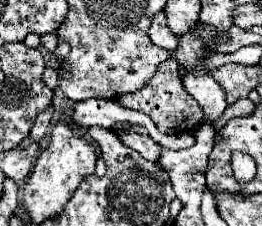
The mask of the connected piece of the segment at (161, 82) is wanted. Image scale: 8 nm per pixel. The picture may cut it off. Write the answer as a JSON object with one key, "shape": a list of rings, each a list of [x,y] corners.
{"shape":[[[167,58],[165,62],[161,62],[157,66],[155,76],[137,92],[129,94],[129,96],[119,96],[119,102],[125,108],[133,108],[139,112],[145,112],[155,126],[159,128],[159,132],[167,135],[177,135],[193,130],[193,126],[199,126],[203,120],[203,112],[201,106],[197,104],[197,100],[193,100],[193,96],[189,96],[185,92],[185,86],[181,82],[181,72],[179,72],[179,64],[175,58]]]}

